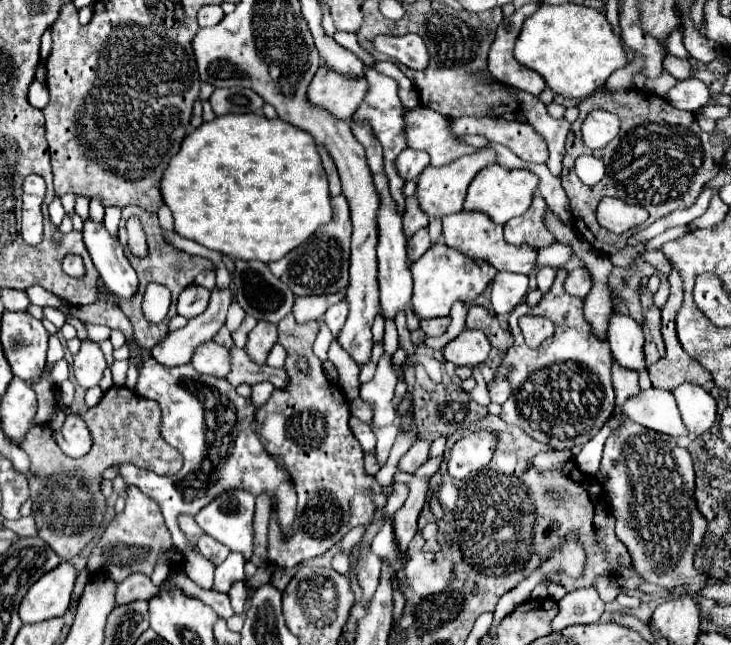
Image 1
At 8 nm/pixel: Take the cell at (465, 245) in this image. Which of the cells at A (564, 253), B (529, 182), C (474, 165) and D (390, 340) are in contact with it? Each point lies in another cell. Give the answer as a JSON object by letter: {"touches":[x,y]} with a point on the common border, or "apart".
{"A":{"touches":[537,260]},"B":{"touches":[485,215]},"C":{"touches":[452,214]},"D":"apart"}

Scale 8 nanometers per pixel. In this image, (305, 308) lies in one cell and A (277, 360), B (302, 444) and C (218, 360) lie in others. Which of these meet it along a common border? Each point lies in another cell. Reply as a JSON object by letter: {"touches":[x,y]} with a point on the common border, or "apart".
{"A":"apart","B":{"touches":[299,322]},"C":"apart"}

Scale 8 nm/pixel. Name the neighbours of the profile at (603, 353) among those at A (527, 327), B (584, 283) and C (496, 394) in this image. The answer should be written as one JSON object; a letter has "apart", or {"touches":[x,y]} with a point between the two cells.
{"A":{"touches":[551,334]},"B":{"touches":[567,292]},"C":{"touches":[509,388]}}

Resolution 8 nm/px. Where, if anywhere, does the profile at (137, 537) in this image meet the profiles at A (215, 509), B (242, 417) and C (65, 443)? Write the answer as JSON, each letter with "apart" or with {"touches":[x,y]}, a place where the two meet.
{"A":"apart","B":{"touches":[163,519]},"C":"apart"}

